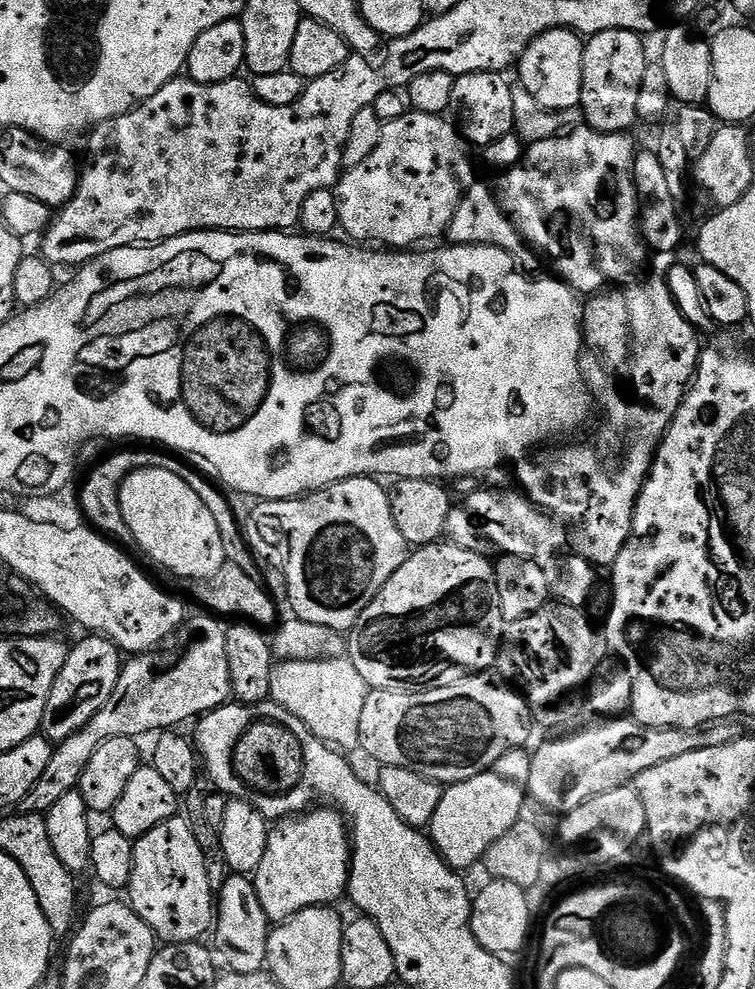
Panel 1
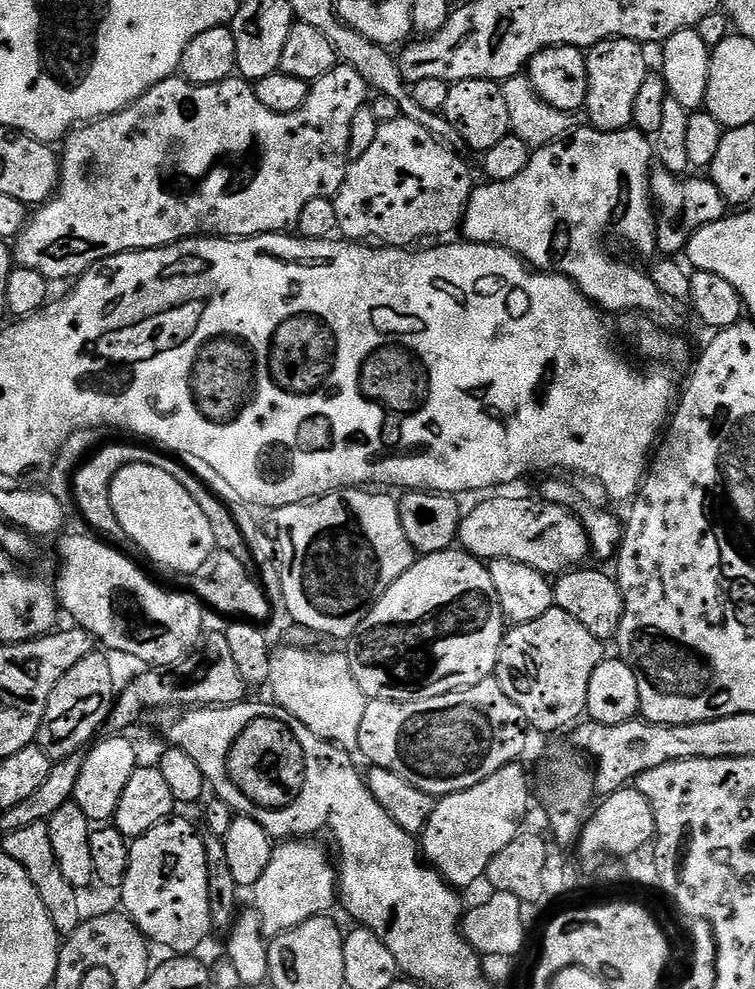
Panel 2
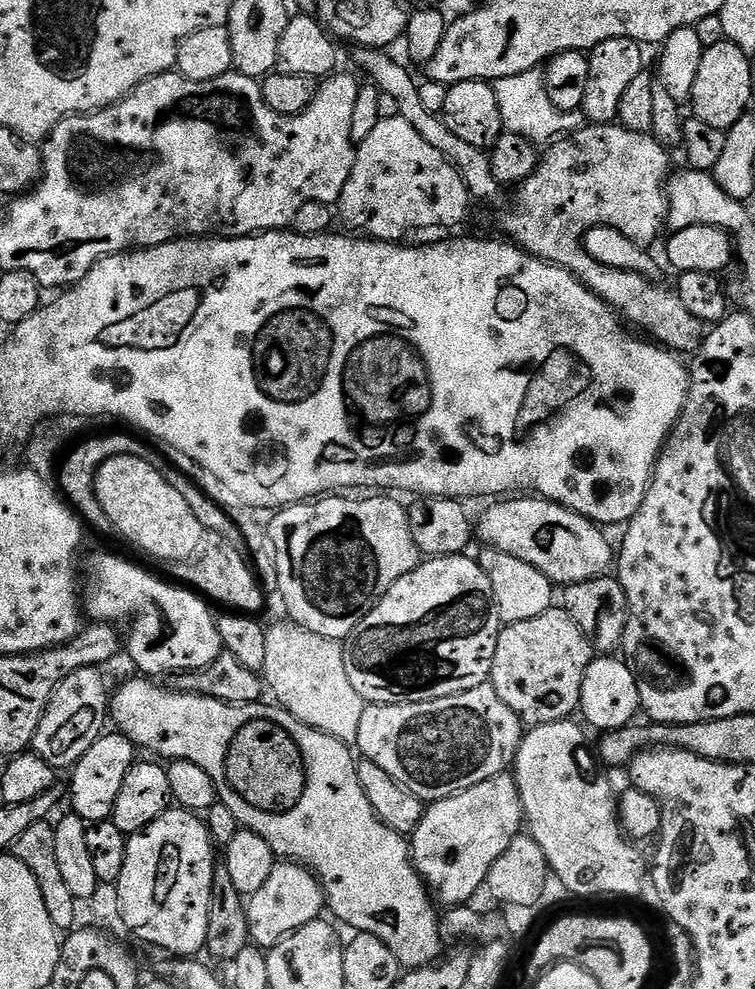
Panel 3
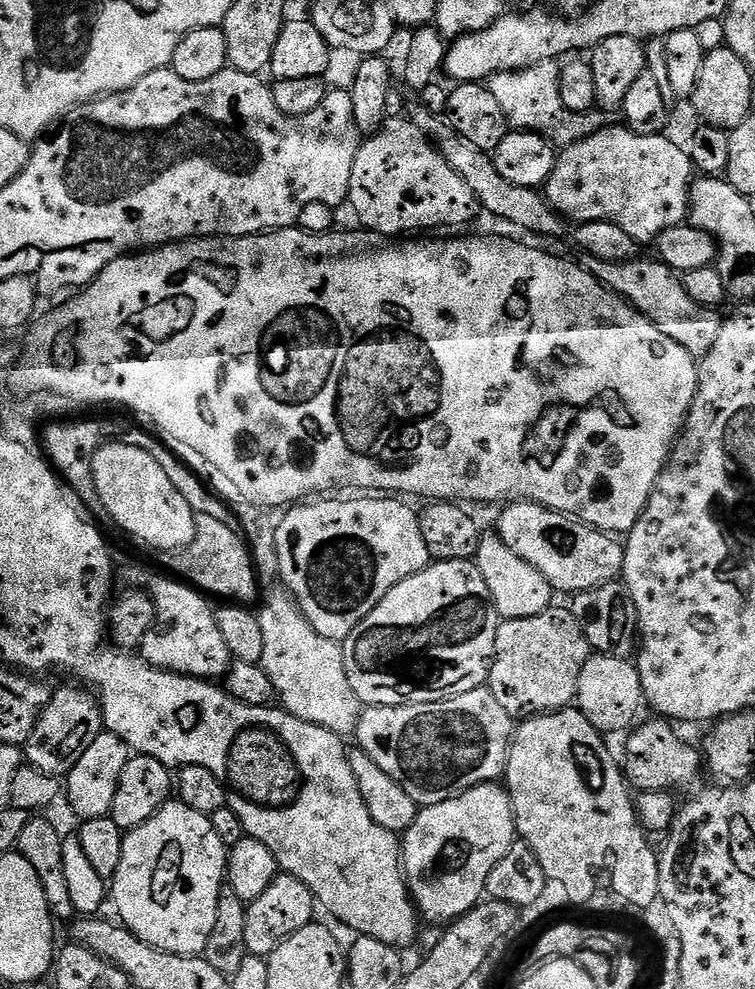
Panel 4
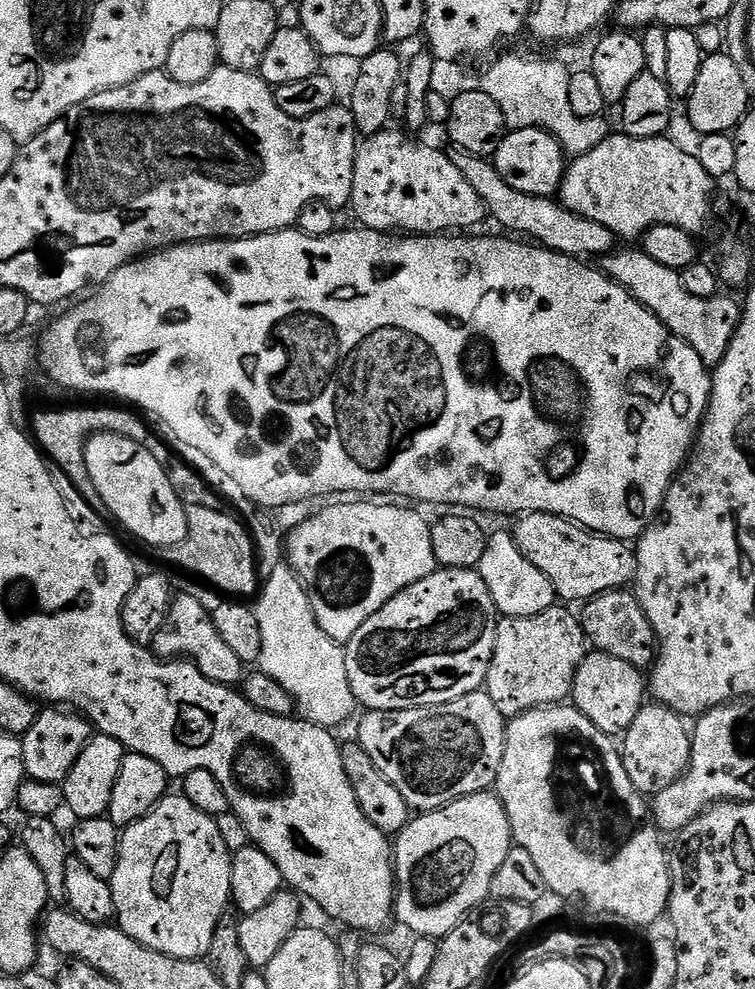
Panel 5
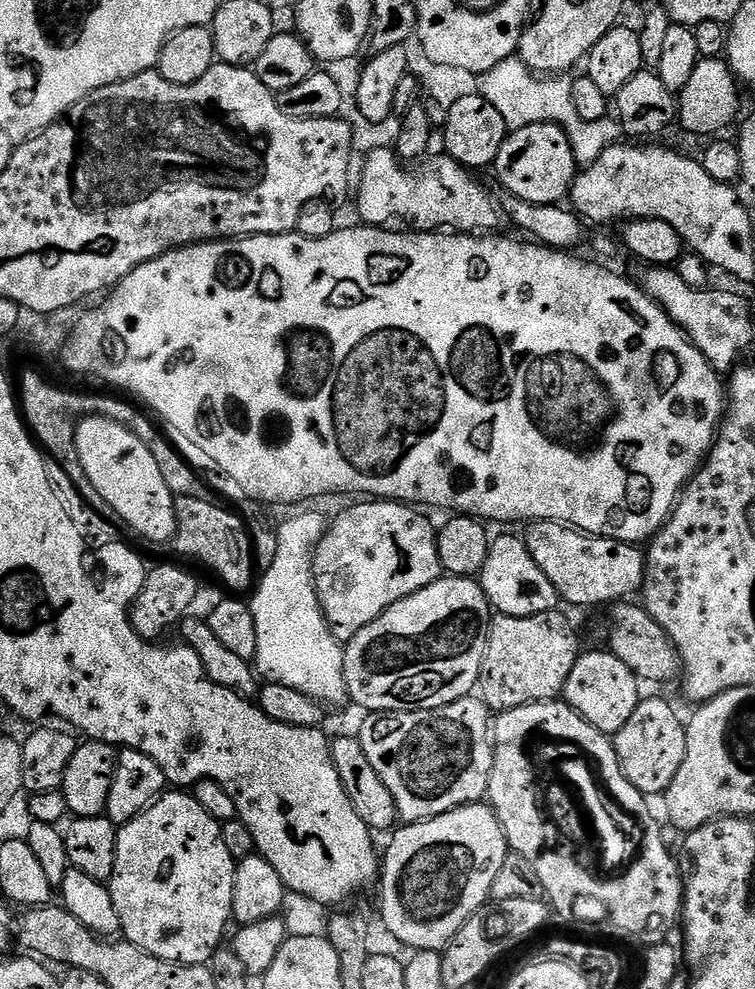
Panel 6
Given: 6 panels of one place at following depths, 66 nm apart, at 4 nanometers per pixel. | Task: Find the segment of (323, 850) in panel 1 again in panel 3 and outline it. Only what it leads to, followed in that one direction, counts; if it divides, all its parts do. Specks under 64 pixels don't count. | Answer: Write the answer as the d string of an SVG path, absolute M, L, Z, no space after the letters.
M277 862L270 870L270 878L266 878L253 896L247 897L246 907L249 941L255 947L267 950L302 926L321 919L323 912L320 911L326 908L324 888L311 868L303 864Z

